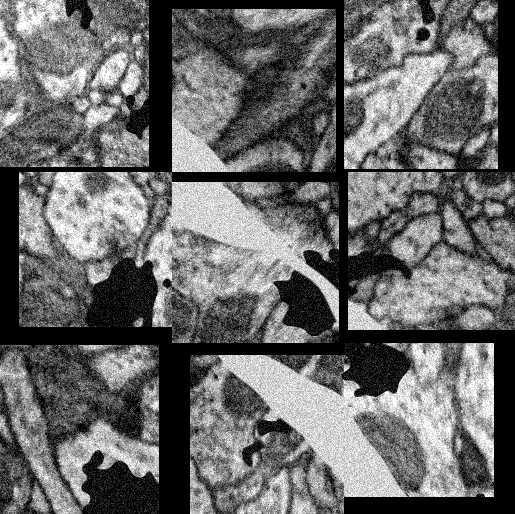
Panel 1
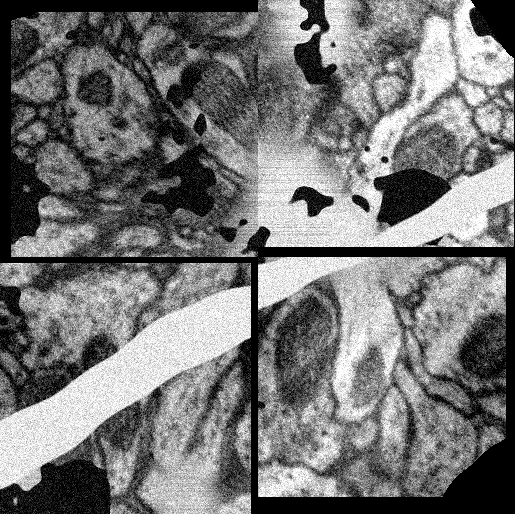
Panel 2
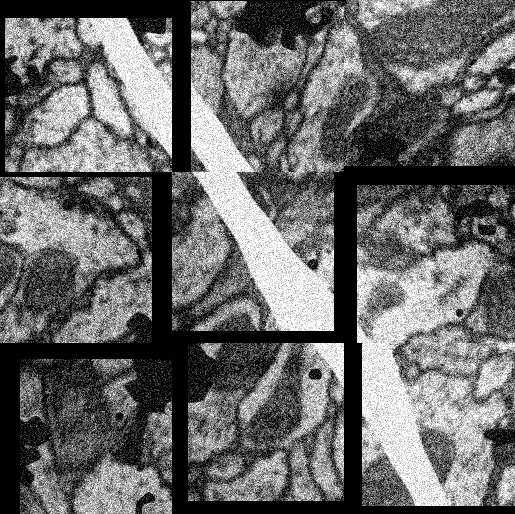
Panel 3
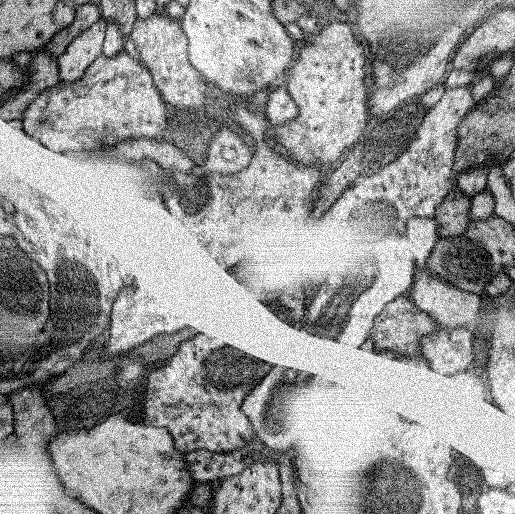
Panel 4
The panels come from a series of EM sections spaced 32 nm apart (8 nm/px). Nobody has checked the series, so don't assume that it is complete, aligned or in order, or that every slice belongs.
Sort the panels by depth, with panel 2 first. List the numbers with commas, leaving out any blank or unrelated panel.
2, 3, 1, 4

